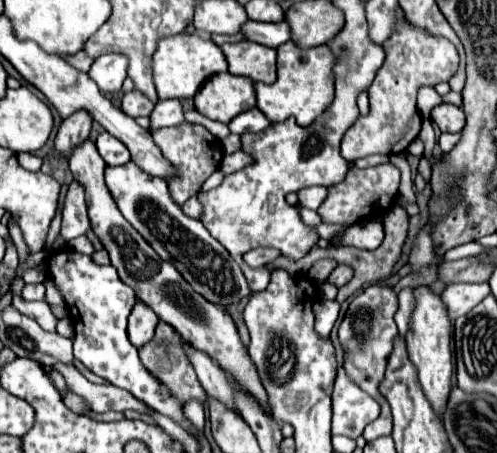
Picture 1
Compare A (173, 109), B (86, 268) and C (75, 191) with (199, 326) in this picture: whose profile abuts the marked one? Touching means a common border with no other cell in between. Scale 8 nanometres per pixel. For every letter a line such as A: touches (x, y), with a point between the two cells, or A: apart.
A: apart
B: touches (123, 281)
C: touches (85, 201)

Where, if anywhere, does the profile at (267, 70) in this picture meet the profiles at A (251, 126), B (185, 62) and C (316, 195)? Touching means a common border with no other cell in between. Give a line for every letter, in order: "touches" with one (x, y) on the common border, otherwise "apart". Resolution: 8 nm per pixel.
A: apart
B: touches (225, 58)
C: apart

